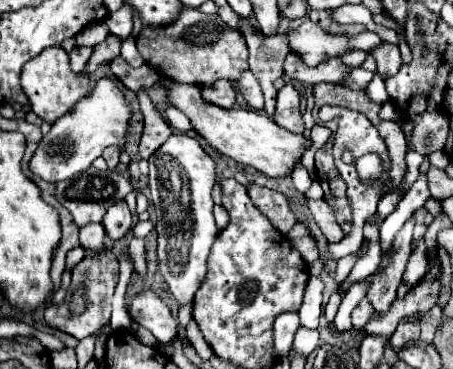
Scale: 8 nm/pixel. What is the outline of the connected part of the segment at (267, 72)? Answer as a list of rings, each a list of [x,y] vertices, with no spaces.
[[[239,17],[241,33],[249,47],[249,71],[257,77],[263,95],[265,95],[265,113],[273,117],[275,113],[275,99],[277,89],[273,87],[273,81],[277,77],[283,77],[283,61],[287,55],[287,33],[277,33],[271,37],[265,37],[263,33],[257,33],[251,27],[249,17]]]

